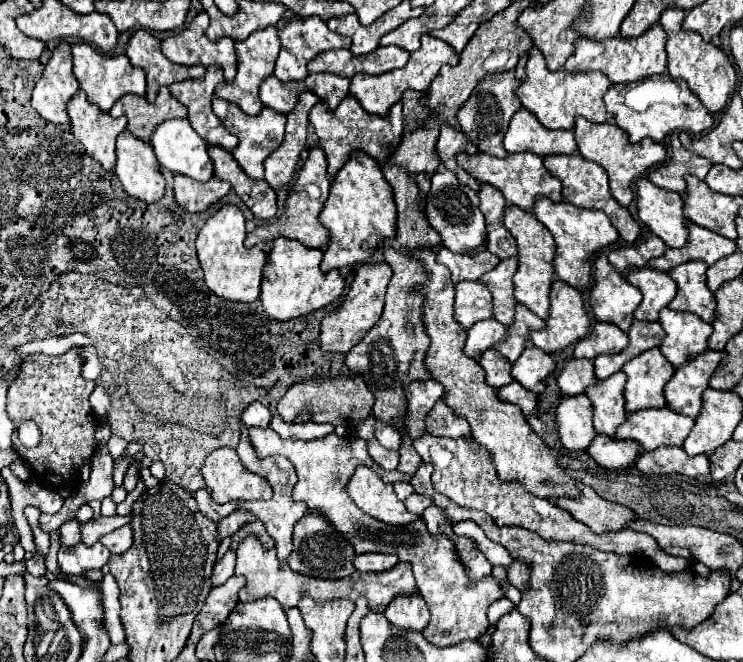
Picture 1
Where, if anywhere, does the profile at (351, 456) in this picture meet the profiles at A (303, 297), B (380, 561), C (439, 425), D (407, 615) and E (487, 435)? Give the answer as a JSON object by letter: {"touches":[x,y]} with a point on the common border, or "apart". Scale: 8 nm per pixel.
{"A":"apart","B":{"touches":[380,552]},"C":"apart","D":{"touches":[428,610]},"E":"apart"}

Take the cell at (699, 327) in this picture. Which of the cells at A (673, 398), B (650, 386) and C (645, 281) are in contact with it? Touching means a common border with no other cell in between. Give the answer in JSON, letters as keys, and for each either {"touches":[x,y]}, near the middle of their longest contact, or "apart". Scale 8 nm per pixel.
{"A":{"touches":[691,358]},"B":{"touches":[665,357]},"C":{"touches":[659,311]}}

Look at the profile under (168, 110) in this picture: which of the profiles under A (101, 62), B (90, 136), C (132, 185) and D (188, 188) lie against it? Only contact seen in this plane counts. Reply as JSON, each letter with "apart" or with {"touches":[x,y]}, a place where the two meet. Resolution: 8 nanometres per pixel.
{"A":{"touches":[124,95]},"B":{"touches":[119,116]},"C":{"touches":[137,137]},"D":"apart"}

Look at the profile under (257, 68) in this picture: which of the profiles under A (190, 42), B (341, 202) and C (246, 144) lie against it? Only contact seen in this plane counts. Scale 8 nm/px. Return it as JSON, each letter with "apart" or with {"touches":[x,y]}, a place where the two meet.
{"A":{"touches":[236,64]},"B":"apart","C":{"touches":[239,106]}}

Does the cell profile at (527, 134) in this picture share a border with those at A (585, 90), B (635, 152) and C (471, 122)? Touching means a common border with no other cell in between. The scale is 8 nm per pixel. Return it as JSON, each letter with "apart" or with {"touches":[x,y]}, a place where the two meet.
{"A":{"touches":[542,123]},"B":{"touches":[575,141]},"C":{"touches":[507,130]}}

